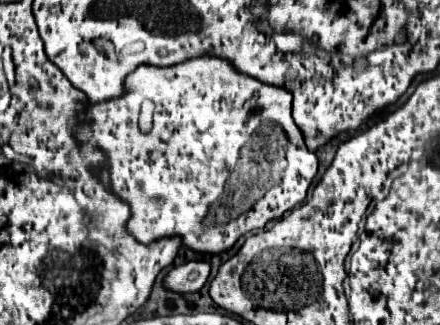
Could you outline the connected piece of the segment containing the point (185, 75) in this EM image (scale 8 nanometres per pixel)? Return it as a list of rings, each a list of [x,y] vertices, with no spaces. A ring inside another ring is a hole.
[[[214,56],[192,58],[168,68],[138,66],[126,78],[126,88],[128,94],[122,98],[88,106],[86,116],[92,124],[78,126],[76,138],[106,152],[110,160],[110,188],[130,204],[132,218],[126,228],[138,242],[148,244],[162,236],[178,234],[182,236],[182,242],[196,252],[220,254],[230,250],[242,234],[264,228],[268,220],[276,220],[286,210],[304,202],[318,170],[318,158],[306,148],[304,136],[292,120],[292,96],[284,88],[256,82],[254,78],[236,72],[226,60]],[[144,100],[152,100],[156,106],[154,126],[148,134],[142,134],[138,128],[140,104]],[[228,188],[236,192],[238,218],[234,220],[232,216],[226,224],[206,220],[210,204],[214,204],[214,200]],[[258,190],[262,190],[262,196],[256,200]]]

